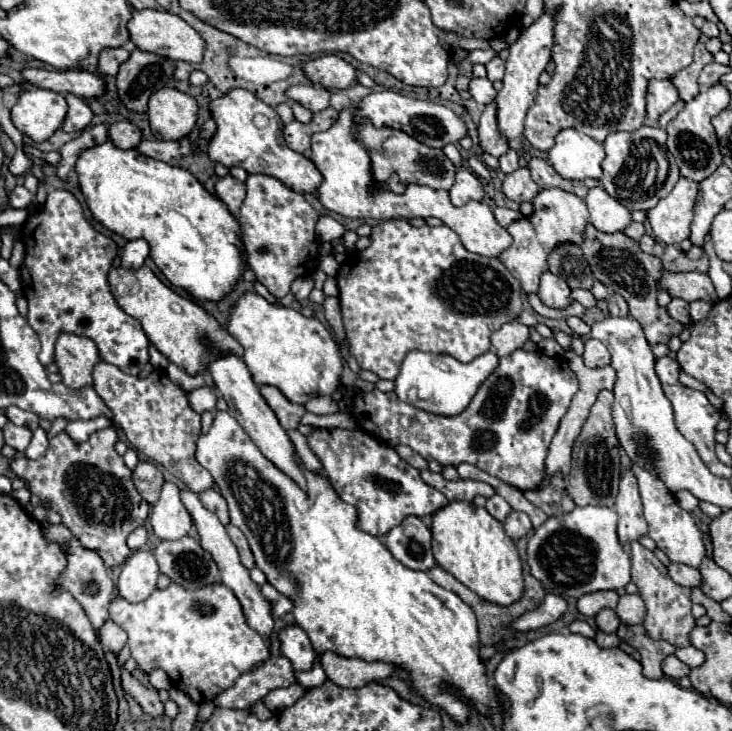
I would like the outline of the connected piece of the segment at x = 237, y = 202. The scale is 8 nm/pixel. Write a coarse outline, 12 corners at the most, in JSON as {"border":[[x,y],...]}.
{"border":[[231,175],[215,183],[215,193],[237,217],[245,185]]}

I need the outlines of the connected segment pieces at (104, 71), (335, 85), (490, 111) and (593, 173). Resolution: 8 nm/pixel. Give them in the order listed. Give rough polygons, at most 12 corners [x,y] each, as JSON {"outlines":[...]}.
{"outlines":[[[123,47],[101,51],[97,73],[115,75],[129,59]],[[337,55],[309,59],[303,71],[325,89],[357,85],[355,67]],[[489,103],[479,119],[479,147],[501,157],[509,151],[497,131],[497,107]],[[561,129],[549,163],[565,179],[599,179],[603,145]]]}

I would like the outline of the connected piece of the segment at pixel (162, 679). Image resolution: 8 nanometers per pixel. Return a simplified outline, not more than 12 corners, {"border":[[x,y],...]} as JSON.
{"border":[[161,669],[149,673],[149,683],[155,689],[169,689],[167,673]]}

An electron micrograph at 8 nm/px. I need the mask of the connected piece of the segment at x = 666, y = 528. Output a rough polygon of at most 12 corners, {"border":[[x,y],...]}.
{"border":[[633,465],[649,535],[673,563],[705,557],[691,513]]}

